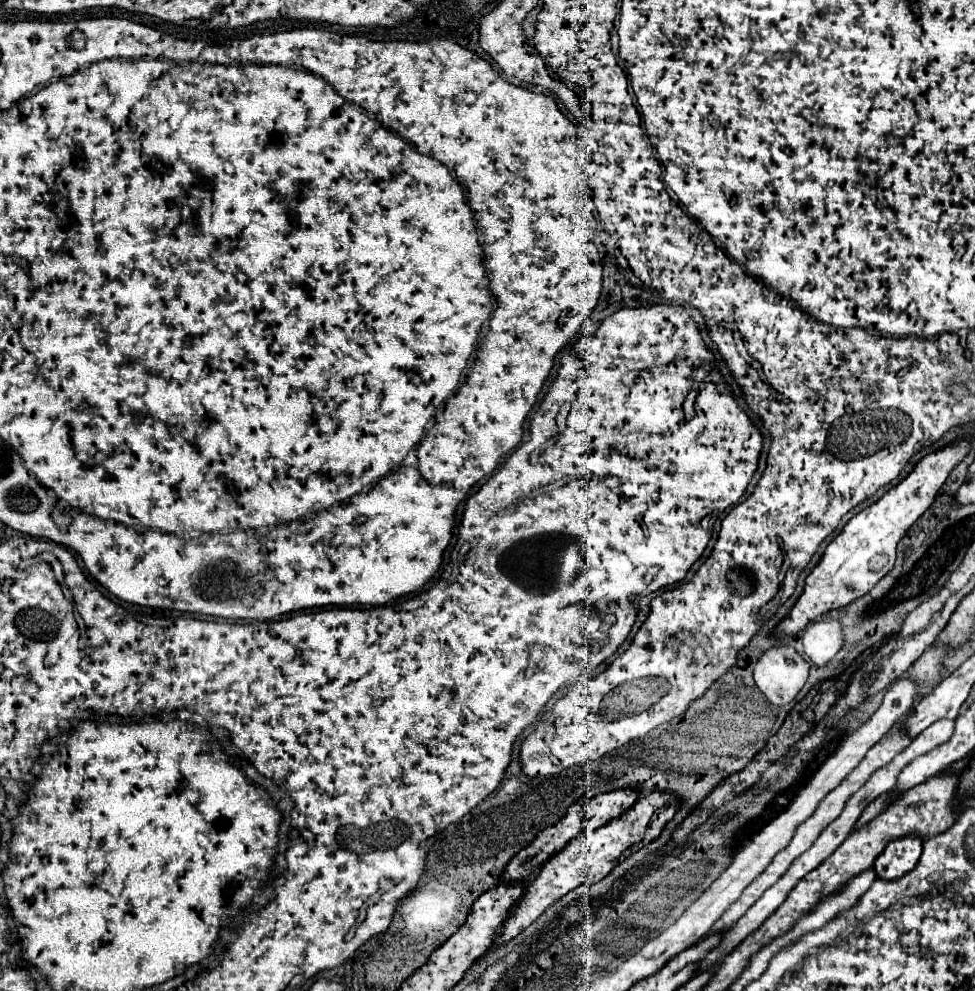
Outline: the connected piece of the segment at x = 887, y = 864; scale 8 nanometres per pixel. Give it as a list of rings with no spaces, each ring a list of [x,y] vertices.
[[[906,835],[906,837],[890,841],[874,863],[878,877],[896,879],[912,871],[920,859],[922,841],[924,839],[918,835]]]

